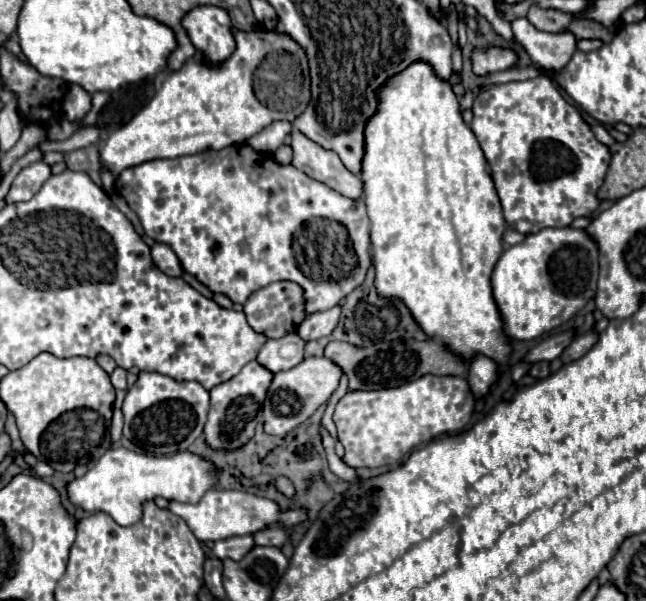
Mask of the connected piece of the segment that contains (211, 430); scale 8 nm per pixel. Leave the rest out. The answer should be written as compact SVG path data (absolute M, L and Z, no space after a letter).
M250 361L238 375L216 385L210 391L210 413L204 427L204 437L212 449L236 449L254 435L256 425L262 421L260 411L272 377L274 373L268 371L264 365L260 365L258 361Z

